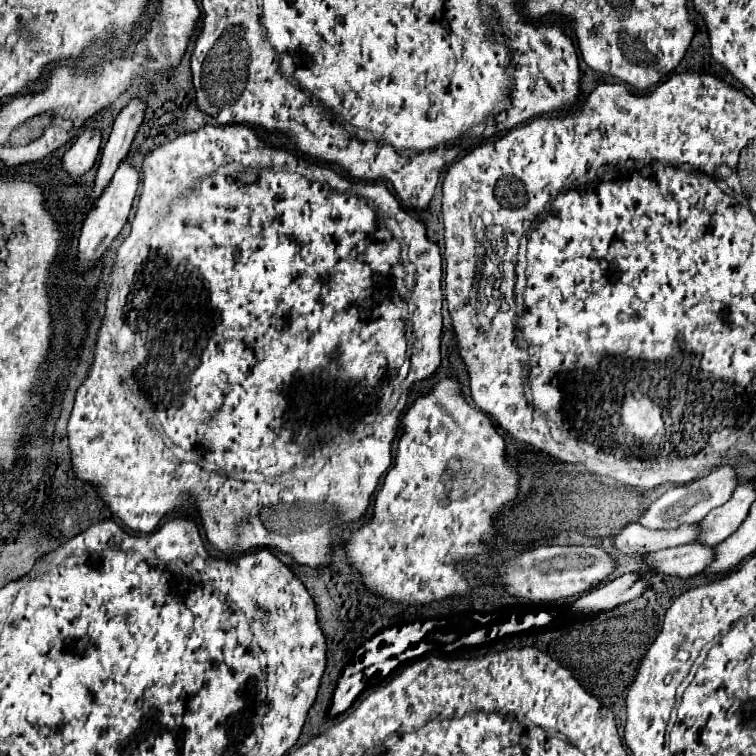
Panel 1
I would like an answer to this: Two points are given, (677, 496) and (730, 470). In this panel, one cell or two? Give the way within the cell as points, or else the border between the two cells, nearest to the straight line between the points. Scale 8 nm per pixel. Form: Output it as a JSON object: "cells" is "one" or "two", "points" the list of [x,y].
{"cells":"one","points":[[703,483]]}

